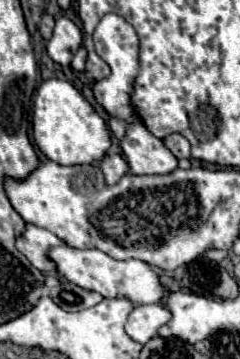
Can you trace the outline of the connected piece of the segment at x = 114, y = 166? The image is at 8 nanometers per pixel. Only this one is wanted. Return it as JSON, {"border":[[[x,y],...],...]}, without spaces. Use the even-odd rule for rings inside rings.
{"border":[[[106,154],[100,162],[106,184],[116,184],[124,174],[128,174],[128,164],[120,154]]]}

